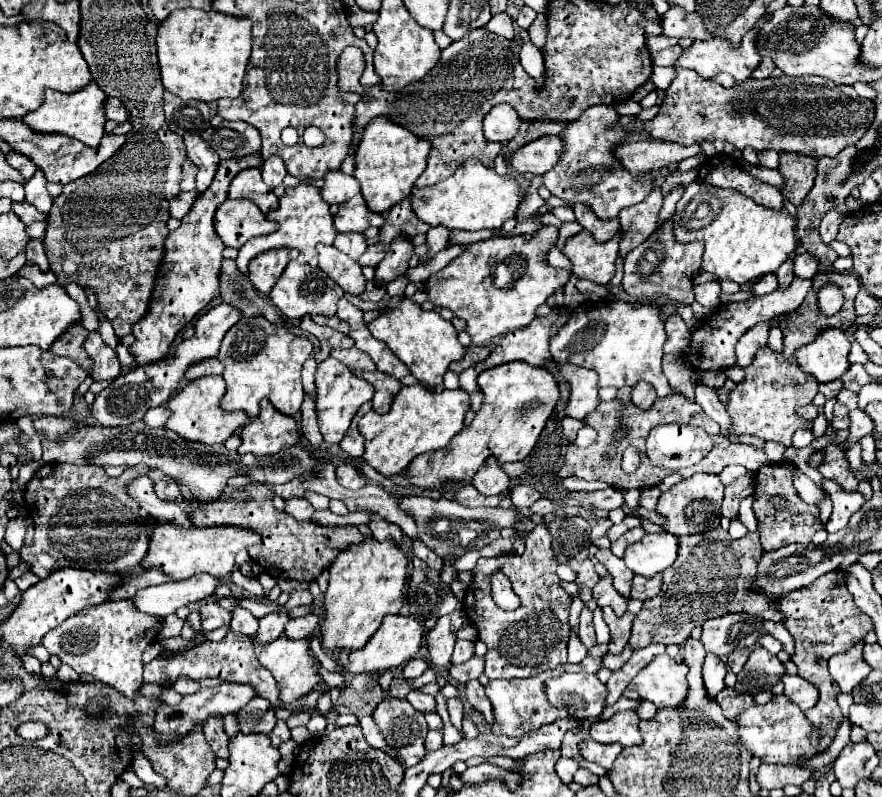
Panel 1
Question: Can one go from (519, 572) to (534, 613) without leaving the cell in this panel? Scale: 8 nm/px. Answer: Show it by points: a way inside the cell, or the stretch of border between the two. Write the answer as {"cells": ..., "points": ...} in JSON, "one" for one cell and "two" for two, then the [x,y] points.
{"cells":"one","points":[[530,583],[531,612]]}

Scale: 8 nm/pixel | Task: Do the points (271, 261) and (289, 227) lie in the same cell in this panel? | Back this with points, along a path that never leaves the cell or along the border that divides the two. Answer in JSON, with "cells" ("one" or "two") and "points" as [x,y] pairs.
{"cells":"two","points":[[247,275],[249,274],[248,264],[255,257],[261,255],[262,252],[271,251],[274,248],[290,249]]}

